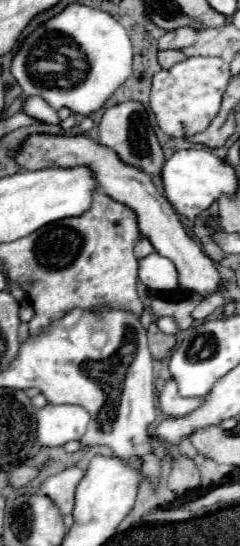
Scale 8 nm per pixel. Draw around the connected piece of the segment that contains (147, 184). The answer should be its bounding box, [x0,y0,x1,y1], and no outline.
[17,134,223,298]

